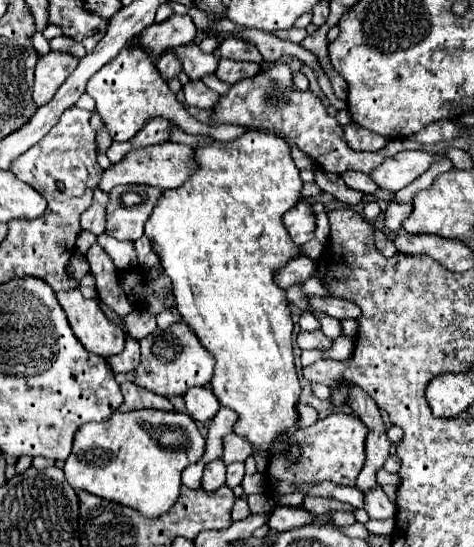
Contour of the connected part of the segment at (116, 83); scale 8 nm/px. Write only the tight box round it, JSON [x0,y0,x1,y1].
[86,47,214,141]

